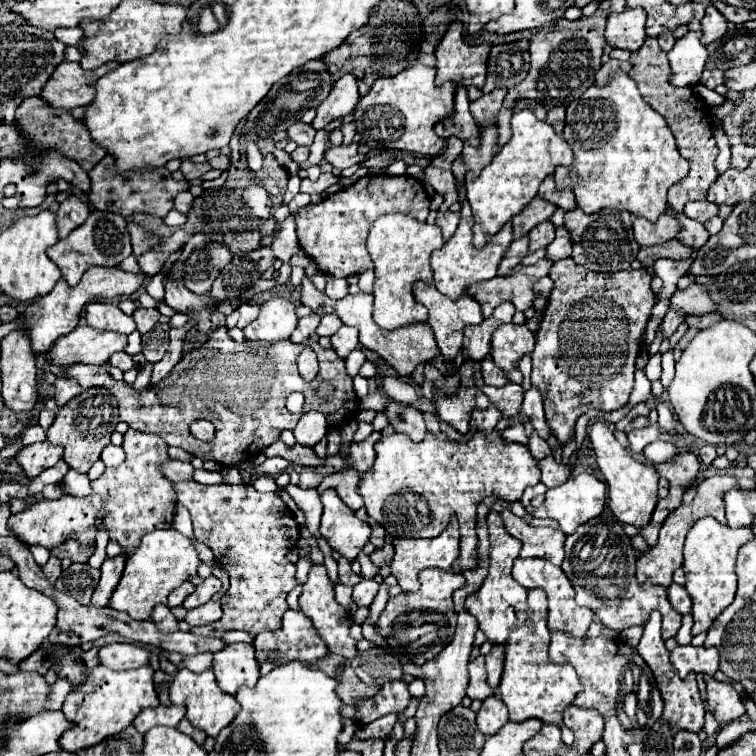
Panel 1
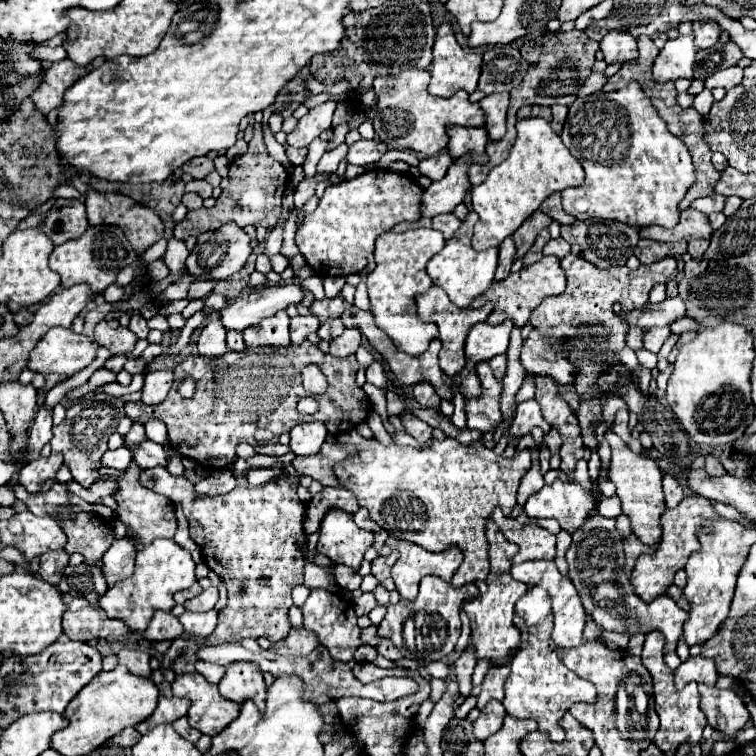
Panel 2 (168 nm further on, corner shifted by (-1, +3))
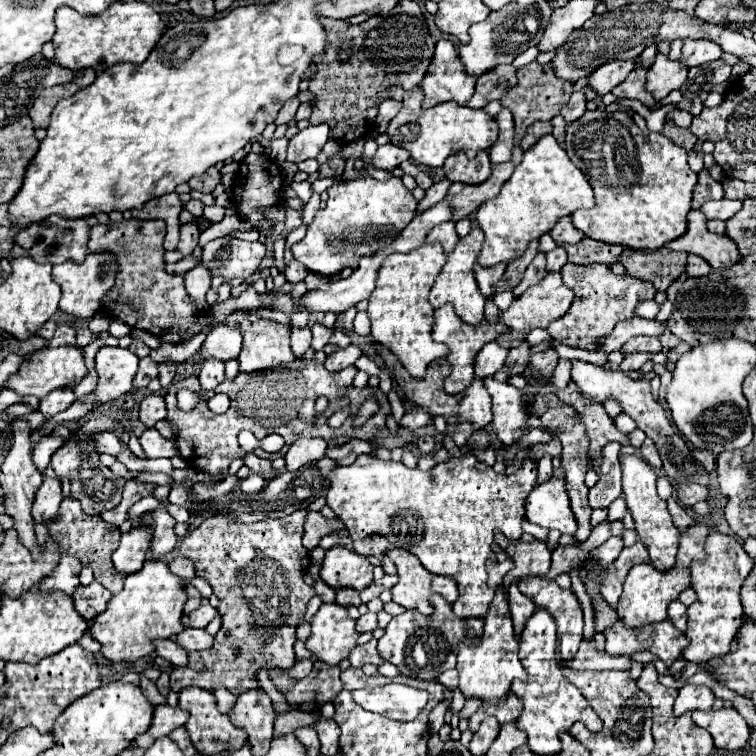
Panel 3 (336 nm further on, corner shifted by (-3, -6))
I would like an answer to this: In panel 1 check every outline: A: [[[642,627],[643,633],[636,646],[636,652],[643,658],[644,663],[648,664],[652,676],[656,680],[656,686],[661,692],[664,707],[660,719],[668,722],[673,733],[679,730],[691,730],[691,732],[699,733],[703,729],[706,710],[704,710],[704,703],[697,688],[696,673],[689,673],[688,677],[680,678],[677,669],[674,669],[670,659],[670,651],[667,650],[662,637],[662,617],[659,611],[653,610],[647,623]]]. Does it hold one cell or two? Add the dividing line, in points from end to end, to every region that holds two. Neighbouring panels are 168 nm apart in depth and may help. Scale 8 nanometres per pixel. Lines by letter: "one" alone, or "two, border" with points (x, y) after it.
A: one

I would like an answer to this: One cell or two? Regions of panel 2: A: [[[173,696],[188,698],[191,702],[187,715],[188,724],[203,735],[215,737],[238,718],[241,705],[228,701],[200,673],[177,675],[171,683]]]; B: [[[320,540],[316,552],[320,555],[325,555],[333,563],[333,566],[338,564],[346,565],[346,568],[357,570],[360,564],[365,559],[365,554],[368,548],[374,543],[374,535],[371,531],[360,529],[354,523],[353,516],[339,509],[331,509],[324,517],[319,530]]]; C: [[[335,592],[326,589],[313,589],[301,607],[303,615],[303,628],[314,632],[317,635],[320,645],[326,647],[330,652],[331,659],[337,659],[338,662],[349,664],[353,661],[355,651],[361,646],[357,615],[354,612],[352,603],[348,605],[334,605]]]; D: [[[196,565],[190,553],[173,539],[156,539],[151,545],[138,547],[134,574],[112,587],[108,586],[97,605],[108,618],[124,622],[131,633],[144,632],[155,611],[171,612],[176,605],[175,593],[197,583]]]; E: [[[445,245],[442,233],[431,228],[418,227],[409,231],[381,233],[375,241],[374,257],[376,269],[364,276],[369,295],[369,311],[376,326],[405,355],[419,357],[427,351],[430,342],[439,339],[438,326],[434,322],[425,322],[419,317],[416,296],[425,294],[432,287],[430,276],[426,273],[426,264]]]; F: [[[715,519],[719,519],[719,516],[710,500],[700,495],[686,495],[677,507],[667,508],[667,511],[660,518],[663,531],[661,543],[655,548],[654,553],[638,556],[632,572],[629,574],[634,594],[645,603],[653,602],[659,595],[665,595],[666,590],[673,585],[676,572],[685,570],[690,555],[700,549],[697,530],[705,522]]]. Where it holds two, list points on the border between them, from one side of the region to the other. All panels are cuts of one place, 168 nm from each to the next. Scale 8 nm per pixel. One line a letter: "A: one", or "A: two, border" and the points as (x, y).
A: one
B: one
C: one
D: one
E: one
F: one

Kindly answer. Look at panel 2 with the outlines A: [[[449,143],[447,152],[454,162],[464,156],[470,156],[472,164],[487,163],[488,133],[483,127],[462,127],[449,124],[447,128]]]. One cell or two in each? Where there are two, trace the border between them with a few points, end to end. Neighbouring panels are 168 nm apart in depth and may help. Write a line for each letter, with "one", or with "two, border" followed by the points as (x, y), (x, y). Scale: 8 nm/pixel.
A: one

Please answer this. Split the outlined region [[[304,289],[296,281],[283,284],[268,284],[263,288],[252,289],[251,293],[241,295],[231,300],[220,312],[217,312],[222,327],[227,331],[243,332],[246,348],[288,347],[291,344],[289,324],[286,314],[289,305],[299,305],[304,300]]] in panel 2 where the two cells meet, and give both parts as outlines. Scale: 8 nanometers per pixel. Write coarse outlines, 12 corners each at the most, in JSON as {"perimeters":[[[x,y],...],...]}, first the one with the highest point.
{"perimeters":[[[268,284],[231,300],[216,316],[226,332],[245,332],[304,289]],[[286,310],[243,332],[246,348],[288,347]]]}

